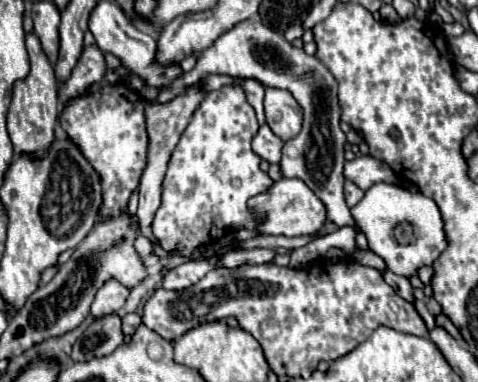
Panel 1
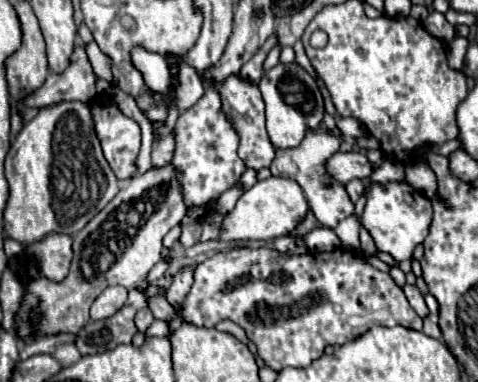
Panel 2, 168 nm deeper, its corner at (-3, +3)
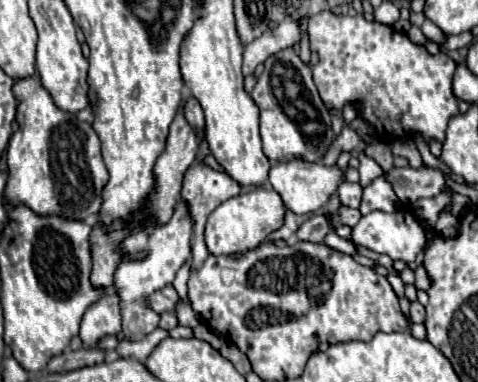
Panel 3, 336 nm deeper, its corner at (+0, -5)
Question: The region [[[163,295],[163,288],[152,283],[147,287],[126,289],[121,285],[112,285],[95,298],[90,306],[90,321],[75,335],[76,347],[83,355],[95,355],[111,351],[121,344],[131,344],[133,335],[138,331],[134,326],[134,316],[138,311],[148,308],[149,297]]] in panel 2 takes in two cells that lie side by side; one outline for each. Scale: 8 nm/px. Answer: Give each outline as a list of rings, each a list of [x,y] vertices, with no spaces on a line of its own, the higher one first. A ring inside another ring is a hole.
[[[152,283],[147,287],[128,289],[125,305],[106,320],[89,321],[75,335],[76,347],[83,355],[95,355],[111,351],[121,344],[131,344],[138,331],[134,326],[134,316],[138,311],[148,308],[149,297],[163,295],[163,288]]]
[[[112,285],[95,298],[90,306],[90,321],[106,320],[116,314],[128,297],[128,289],[121,285]]]

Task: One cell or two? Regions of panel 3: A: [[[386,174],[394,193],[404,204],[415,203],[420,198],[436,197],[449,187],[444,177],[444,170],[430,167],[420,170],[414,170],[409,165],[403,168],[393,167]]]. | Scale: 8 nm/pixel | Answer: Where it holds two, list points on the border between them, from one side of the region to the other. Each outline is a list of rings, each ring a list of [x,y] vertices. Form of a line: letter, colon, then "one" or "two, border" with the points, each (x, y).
A: one

